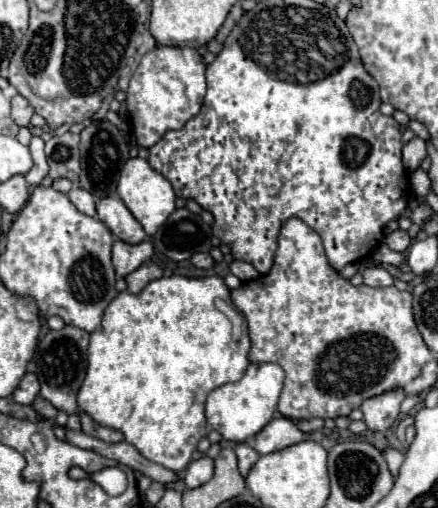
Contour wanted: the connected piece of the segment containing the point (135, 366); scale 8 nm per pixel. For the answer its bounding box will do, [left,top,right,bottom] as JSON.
[78,275,250,473]

